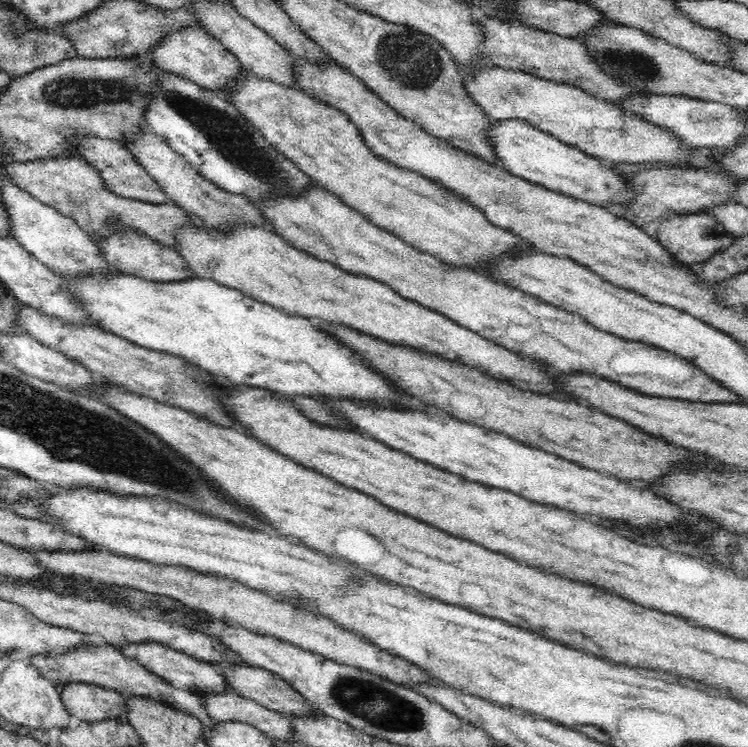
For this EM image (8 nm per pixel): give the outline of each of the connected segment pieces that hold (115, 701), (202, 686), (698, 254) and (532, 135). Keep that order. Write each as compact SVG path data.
M86 682L60 683L58 688L66 710L80 720L96 722L110 716L123 718L126 701L117 691Z
M142 640L142 642L126 642L120 646L119 651L126 657L136 660L146 670L162 677L168 684L179 688L180 690L205 692L220 692L226 690L226 679L220 671L214 668L212 663L198 660L189 654L184 654L179 650L170 648L161 642L155 640Z
M706 212L677 213L674 217L662 218L660 221L656 241L676 259L676 262L688 266L691 264L693 268L700 268L698 262L710 258L718 250L724 250L726 246L732 244L730 233L720 223L716 223L714 216Z
M493 120L486 135L499 164L517 177L590 204L612 202L620 205L620 202L623 204L632 202L632 189L626 185L626 181L618 175L618 172L600 164L596 157L586 155L584 151L560 142L560 139L537 130L525 121Z

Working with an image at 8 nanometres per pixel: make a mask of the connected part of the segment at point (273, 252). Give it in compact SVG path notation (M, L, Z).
M194 216L193 219L174 230L174 248L196 277L212 279L286 314L342 323L388 343L408 345L457 361L522 390L568 398L555 384L556 379L552 379L541 366L531 364L513 351L455 324L443 314L401 297L384 283L346 272L331 262L289 245L274 231L257 224L232 224L219 230L206 226Z

